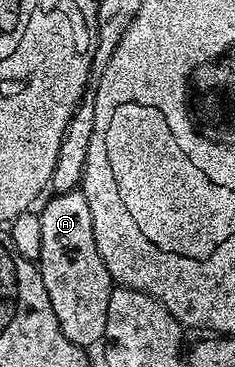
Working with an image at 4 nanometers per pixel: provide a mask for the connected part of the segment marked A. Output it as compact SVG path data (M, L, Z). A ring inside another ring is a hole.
M74 191L58 193L50 198L39 209L43 227L43 247L39 258L43 287L47 287L51 311L55 311L55 319L59 319L63 335L67 335L71 343L90 347L104 338L107 305L111 303L115 282L95 247L91 207L87 207L85 194Z

